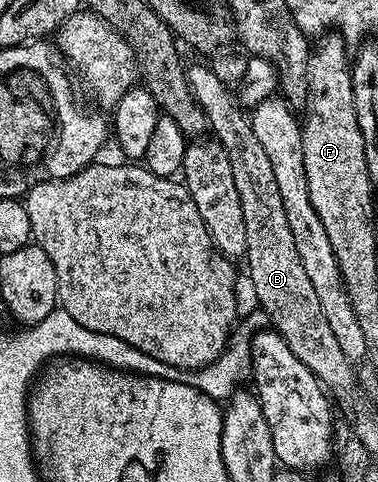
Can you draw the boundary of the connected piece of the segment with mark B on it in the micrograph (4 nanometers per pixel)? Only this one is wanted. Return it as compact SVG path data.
M190 64L187 76L191 91L209 120L209 133L221 143L231 161L232 178L239 191L247 229L243 261L249 264L249 281L254 295L261 300L258 301L260 308L265 310L272 328L281 334L287 347L295 351L295 359L302 361L334 398L355 400L359 397L355 366L343 355L315 296L315 287L311 287L311 279L307 279L307 271L303 271L303 263L299 263L299 251L295 251L295 238L287 224L287 211L283 211L275 171L271 168L271 159L267 159L267 151L263 151L263 143L255 136L252 116L237 106L234 90L221 81L208 64Z

